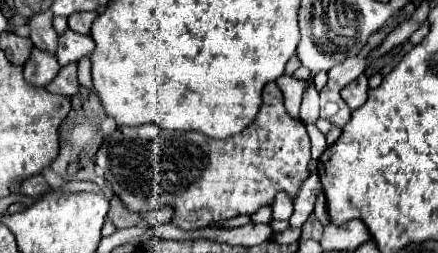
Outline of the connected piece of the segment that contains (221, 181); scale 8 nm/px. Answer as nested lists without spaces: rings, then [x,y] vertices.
[[[275,82],[265,84],[261,100],[263,102],[257,118],[245,130],[241,130],[241,134],[229,136],[225,140],[213,140],[201,132],[169,132],[157,128],[155,124],[133,128],[119,126],[111,136],[103,140],[95,154],[95,164],[105,170],[107,182],[129,210],[145,214],[161,206],[171,206],[175,210],[171,222],[183,230],[199,230],[211,222],[229,220],[239,214],[253,214],[261,206],[273,204],[275,194],[281,190],[295,198],[299,186],[309,176],[309,134],[303,122],[297,122],[287,114],[283,106],[283,94]]]

